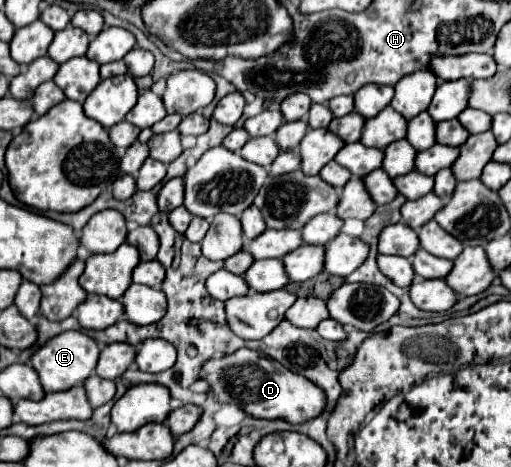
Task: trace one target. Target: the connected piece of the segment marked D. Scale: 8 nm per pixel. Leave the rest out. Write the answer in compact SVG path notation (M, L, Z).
M239 348L233 354L221 358L209 358L203 368L203 380L209 382L211 394L221 404L237 404L251 418L283 418L289 424L299 424L309 418L315 418L325 408L325 394L305 376L299 376L273 358L267 358L261 352Z

